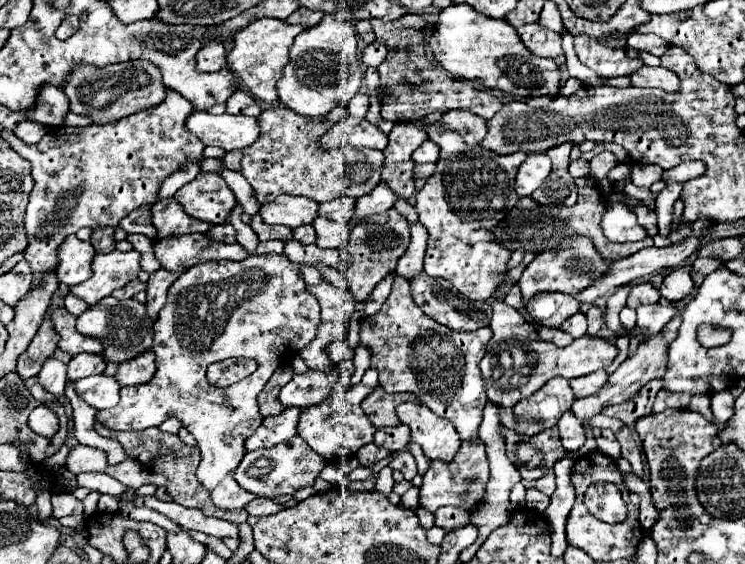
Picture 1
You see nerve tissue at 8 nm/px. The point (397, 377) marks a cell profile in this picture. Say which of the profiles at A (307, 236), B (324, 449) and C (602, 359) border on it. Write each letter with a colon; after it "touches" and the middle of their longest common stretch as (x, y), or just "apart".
A: apart
B: touches (377, 374)
C: touches (480, 361)

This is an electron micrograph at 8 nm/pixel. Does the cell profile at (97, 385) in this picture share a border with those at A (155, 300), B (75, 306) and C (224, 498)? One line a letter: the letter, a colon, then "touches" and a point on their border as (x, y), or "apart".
A: apart
B: apart
C: touches (112, 406)

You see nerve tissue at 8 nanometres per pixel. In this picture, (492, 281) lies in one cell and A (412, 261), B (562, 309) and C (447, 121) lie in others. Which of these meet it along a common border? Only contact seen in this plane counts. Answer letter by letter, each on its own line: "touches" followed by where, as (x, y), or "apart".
A: touches (426, 241)
B: apart
C: touches (458, 134)

